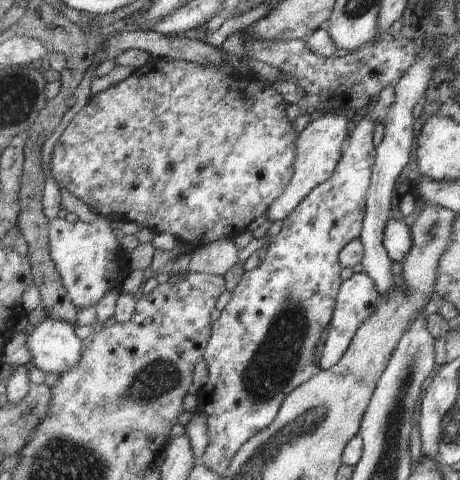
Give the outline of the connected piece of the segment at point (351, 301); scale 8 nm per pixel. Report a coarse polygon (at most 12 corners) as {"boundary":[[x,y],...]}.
{"boundary":[[364,270],[343,281],[320,370],[336,366],[380,306]]}

